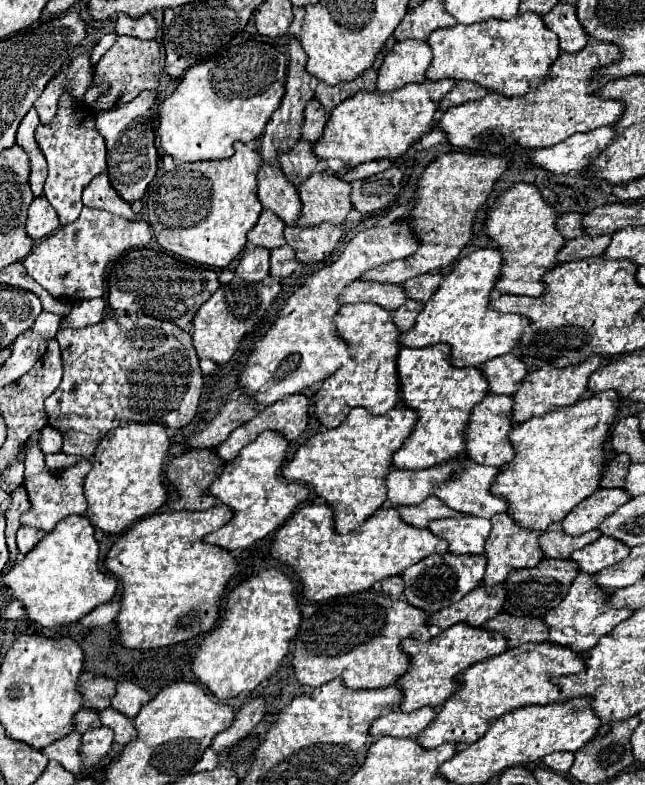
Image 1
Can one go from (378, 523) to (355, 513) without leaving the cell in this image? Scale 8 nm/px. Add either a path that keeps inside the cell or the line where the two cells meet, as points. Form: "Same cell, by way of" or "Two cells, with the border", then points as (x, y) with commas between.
Two cells, with the border (326, 502), (333, 507), (335, 526), (341, 534), (355, 531), (378, 509), (388, 504)

